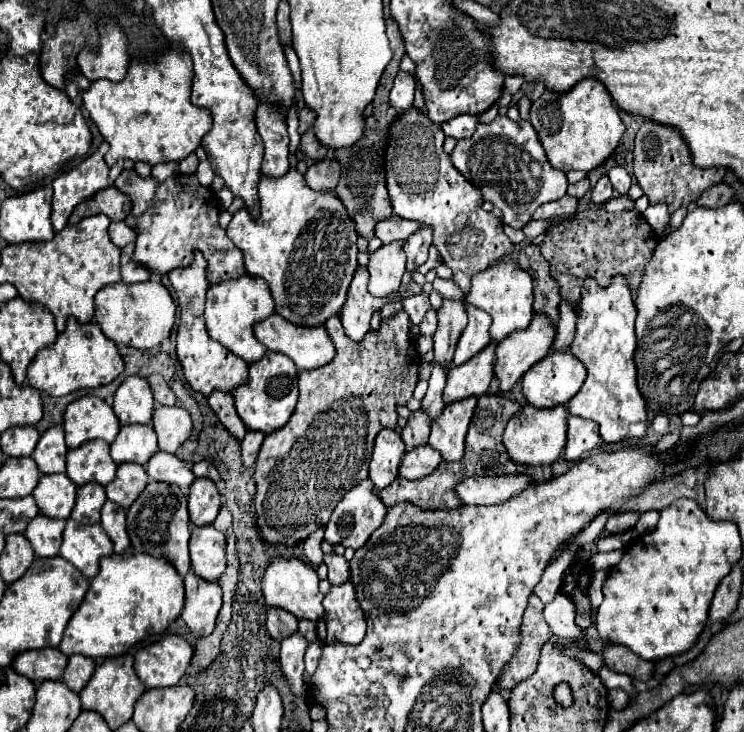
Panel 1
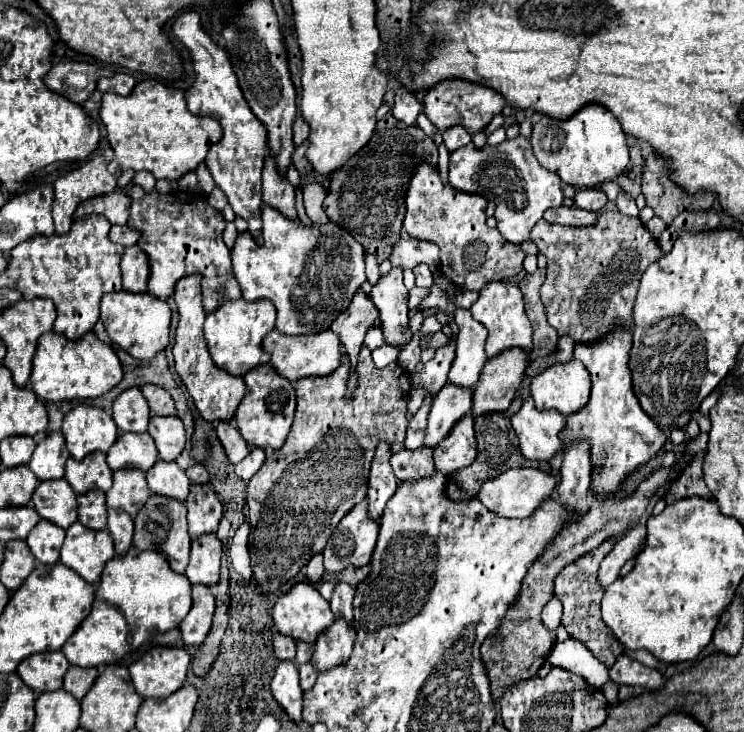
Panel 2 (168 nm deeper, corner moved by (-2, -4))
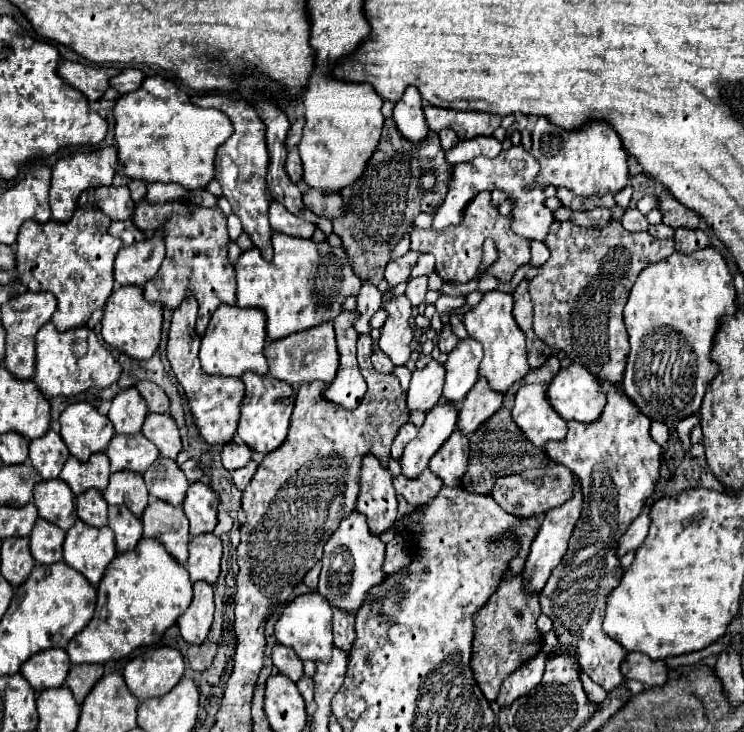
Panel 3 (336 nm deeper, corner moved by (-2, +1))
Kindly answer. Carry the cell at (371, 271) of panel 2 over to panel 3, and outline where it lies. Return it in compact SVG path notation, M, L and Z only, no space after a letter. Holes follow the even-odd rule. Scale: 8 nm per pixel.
M366 281L360 289L360 293L356 295L356 313L358 319L354 321L354 329L358 335L368 335L372 331L370 327L370 317L382 307L382 293L370 283Z

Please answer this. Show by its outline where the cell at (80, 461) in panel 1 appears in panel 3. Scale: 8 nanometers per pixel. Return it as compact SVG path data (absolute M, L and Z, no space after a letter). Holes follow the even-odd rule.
M94 453L86 463L80 463L74 457L68 457L64 469L60 471L60 479L74 491L74 495L84 493L86 489L104 491L110 477L110 461L106 461L104 453Z

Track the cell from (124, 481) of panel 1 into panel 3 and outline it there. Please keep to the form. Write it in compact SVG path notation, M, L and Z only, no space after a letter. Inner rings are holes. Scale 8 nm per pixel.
M118 471L110 475L110 485L104 489L104 499L108 505L126 505L138 517L150 503L142 475L130 471Z

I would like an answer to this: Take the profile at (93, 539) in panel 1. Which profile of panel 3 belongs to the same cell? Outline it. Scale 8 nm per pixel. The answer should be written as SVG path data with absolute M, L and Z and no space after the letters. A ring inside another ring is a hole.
M76 521L72 529L66 531L66 563L72 569L78 569L92 585L98 585L106 567L116 555L114 533L110 527L90 527L82 521Z

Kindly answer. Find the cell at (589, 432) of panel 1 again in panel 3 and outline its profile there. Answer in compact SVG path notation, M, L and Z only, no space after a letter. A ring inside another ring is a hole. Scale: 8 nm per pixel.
M576 483L574 497L570 501L566 501L564 505L550 509L544 515L544 519L542 519L540 531L538 531L532 547L530 547L530 555L528 555L526 565L524 565L524 571L522 571L524 589L526 591L532 591L532 593L540 593L542 591L542 585L546 585L546 577L562 561L562 557L566 553L566 545L568 545L568 539L572 535L572 529L574 529L574 525L576 525L576 521L580 517L580 511L582 511L582 493L580 493L580 485Z

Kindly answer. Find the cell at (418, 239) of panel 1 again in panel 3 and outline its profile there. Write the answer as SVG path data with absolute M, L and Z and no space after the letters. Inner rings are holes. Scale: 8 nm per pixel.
M416 277L416 279L410 279L410 281L408 281L408 287L406 287L406 293L404 293L404 295L410 299L412 307L418 307L418 305L424 301L424 295L426 295L426 291L428 291L426 279L428 279L428 277Z

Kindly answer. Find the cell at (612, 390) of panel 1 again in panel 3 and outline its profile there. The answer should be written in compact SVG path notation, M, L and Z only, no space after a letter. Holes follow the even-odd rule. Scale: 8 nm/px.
M600 381L600 385L608 397L600 419L590 425L570 421L566 439L548 441L544 447L554 463L566 465L578 477L584 505L568 541L568 551L540 593L540 605L542 613L552 619L560 645L570 645L578 653L582 673L610 691L626 681L620 673L626 649L602 631L606 599L618 587L624 573L616 547L628 525L642 511L646 499L654 493L660 479L660 445L650 437L650 419L624 393L614 389L614 385L606 381ZM584 535L596 539L586 541L582 539Z

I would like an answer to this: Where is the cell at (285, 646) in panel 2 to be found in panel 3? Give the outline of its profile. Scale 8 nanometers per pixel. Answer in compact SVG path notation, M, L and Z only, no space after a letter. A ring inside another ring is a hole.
M276 645L274 651L272 651L272 661L274 665L278 667L278 671L286 677L290 677L294 683L298 683L304 675L304 669L302 669L302 661L294 655L292 649L284 647L284 645Z

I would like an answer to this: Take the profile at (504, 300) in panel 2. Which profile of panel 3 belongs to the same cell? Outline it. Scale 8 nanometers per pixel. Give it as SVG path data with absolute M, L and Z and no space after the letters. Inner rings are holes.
M488 291L484 299L466 313L464 327L470 339L476 339L484 347L484 359L480 363L480 377L488 381L490 389L496 393L506 393L508 387L520 381L528 371L530 365L526 361L526 337L516 325L512 317L512 295L502 291Z

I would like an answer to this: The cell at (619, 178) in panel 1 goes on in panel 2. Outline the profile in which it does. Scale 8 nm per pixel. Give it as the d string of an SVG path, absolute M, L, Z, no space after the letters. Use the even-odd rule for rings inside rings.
M624 190L618 194L618 198L616 198L616 206L618 206L618 210L622 212L622 214L626 214L626 216L638 216L638 206L636 206L636 202L634 202L634 198L630 196L630 194L626 194Z

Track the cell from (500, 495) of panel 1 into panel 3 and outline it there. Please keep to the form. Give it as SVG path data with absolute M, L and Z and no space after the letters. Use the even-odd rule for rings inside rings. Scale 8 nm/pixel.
M550 463L546 469L528 469L526 473L518 473L518 475L498 479L494 485L494 493L490 493L490 495L510 515L528 519L528 517L542 515L542 513L566 503L574 495L574 483L576 483L574 473L568 467Z

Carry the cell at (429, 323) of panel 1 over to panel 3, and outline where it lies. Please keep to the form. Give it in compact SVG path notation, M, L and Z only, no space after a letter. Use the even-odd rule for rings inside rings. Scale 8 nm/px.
M442 329L438 335L438 349L440 353L450 353L458 345L458 337L452 333L452 329Z

